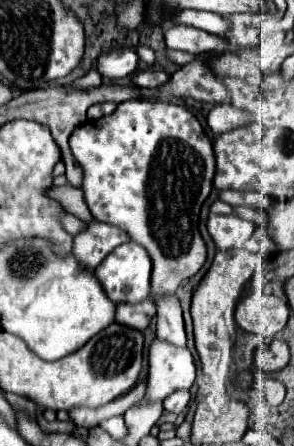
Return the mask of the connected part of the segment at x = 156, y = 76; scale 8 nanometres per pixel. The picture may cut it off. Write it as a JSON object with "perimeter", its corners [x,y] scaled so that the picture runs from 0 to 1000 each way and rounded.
{"perimeter":[[[466,159],[452,168],[452,186],[466,195],[500,195],[500,200],[527,200],[527,195],[554,191],[568,177],[575,177],[575,168],[554,159]]]}

